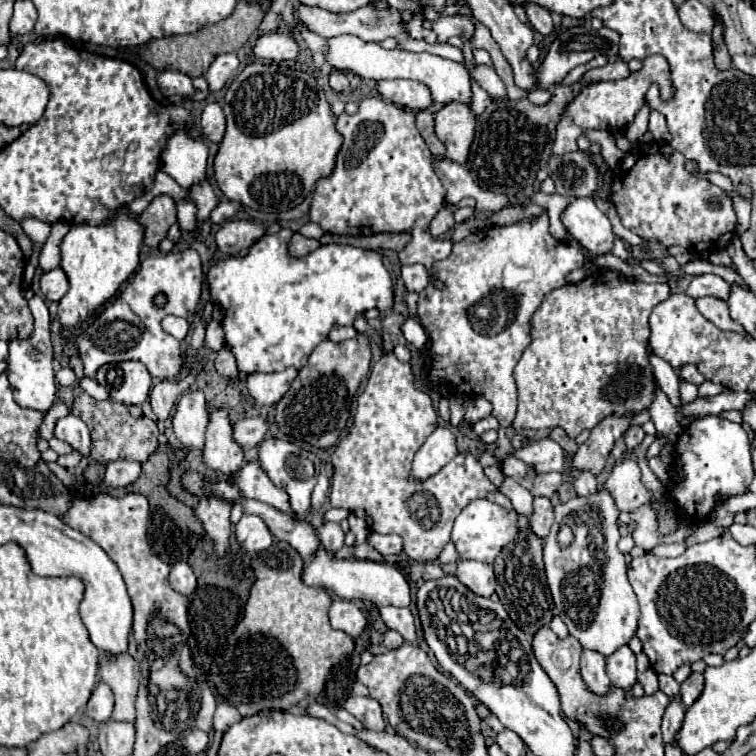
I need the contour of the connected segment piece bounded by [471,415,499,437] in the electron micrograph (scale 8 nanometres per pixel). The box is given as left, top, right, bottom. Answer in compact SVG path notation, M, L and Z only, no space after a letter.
M485 417L485 419L481 419L481 421L477 421L475 425L471 425L471 435L475 435L475 437L481 437L481 433L483 431L489 431L489 429L499 429L499 423L497 423L497 419L495 417Z

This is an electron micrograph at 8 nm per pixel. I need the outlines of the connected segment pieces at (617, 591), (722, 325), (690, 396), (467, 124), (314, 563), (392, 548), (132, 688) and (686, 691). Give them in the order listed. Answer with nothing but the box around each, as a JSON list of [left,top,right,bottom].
[[543,487,639,655],[697,297,747,335],[679,379,697,401],[435,101,477,165],[301,545,411,607],[367,533,403,557],[99,653,139,721],[681,673,703,707]]

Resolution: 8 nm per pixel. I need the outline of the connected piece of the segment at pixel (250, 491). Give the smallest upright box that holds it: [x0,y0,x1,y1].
[235,461,299,517]

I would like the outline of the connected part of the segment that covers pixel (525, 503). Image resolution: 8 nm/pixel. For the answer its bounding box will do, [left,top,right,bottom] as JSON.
[499,477,533,517]

